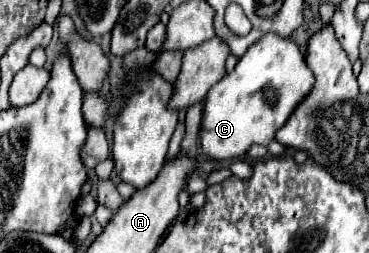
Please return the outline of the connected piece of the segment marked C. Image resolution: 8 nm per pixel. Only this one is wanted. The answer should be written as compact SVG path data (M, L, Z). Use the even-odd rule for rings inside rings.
M277 35L261 37L257 45L243 53L235 69L209 89L199 131L201 151L211 159L223 161L245 157L251 145L269 145L297 103L311 91L313 81L313 73L297 43Z

